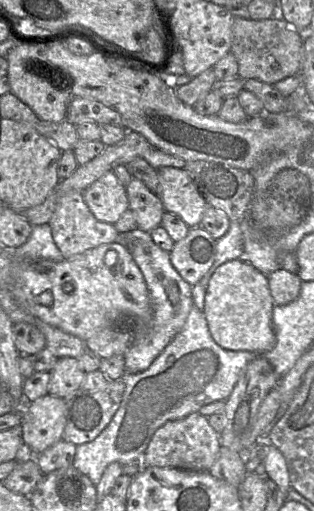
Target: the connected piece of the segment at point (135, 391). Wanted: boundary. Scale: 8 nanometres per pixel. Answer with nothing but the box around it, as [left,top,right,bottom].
[73,306,257,486]

